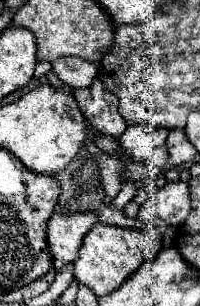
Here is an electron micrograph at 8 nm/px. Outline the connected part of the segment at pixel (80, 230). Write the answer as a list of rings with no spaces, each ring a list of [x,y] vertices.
[[[59,209],[55,211],[47,227],[47,251],[51,253],[55,273],[77,259],[83,237],[95,223],[95,213],[61,213]]]

